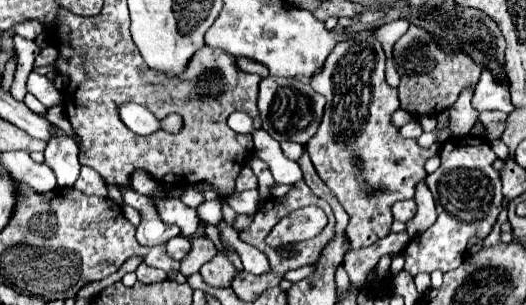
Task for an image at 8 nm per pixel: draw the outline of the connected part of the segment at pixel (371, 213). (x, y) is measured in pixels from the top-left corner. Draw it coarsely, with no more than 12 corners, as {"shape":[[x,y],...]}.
{"shape":[[377,28],[335,44],[305,148],[349,214],[351,248],[391,232],[427,176],[391,124]]}

